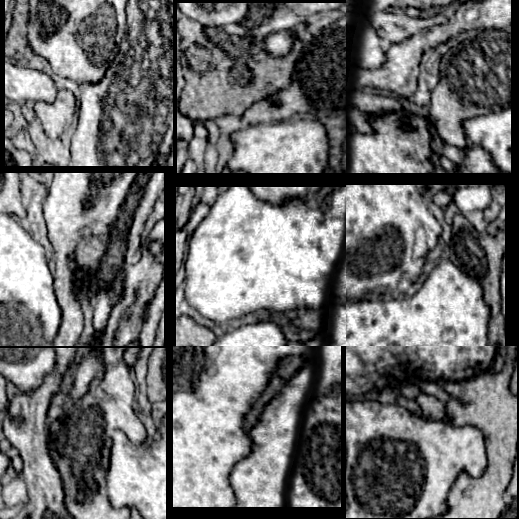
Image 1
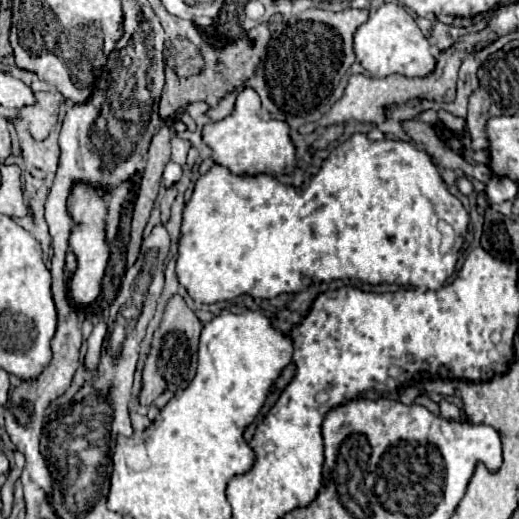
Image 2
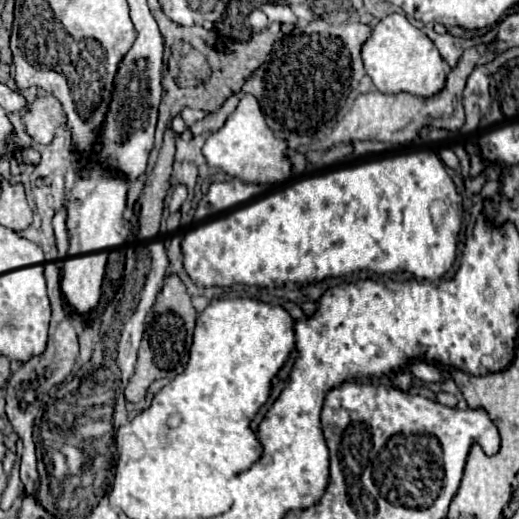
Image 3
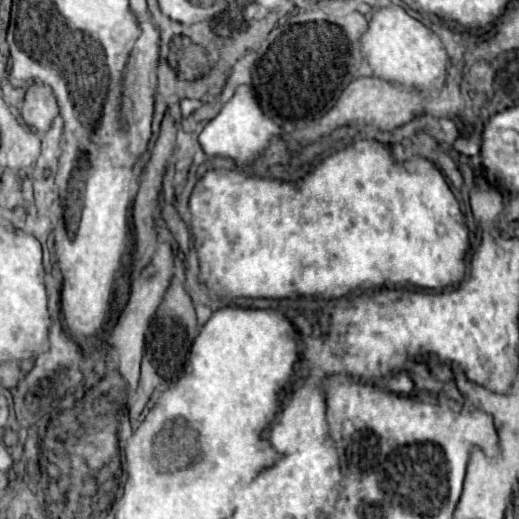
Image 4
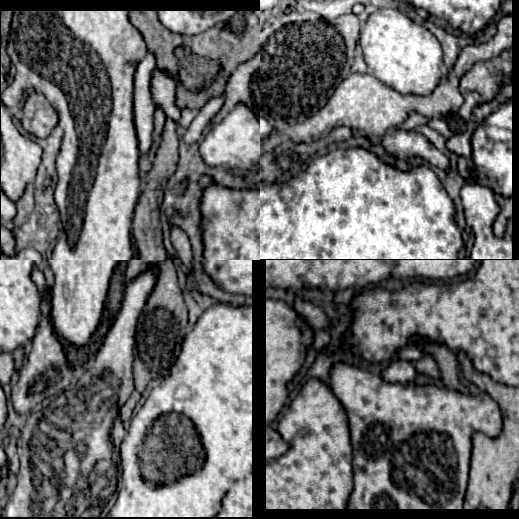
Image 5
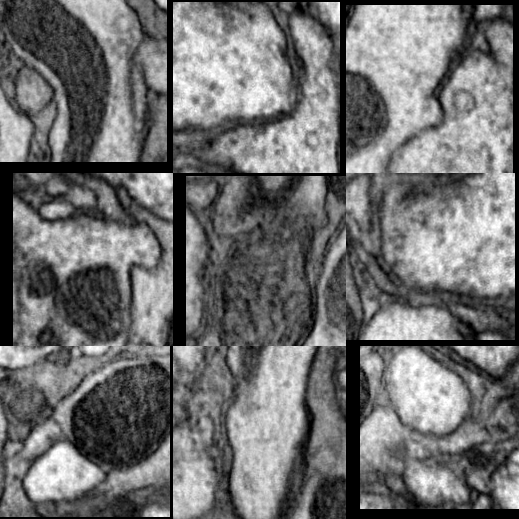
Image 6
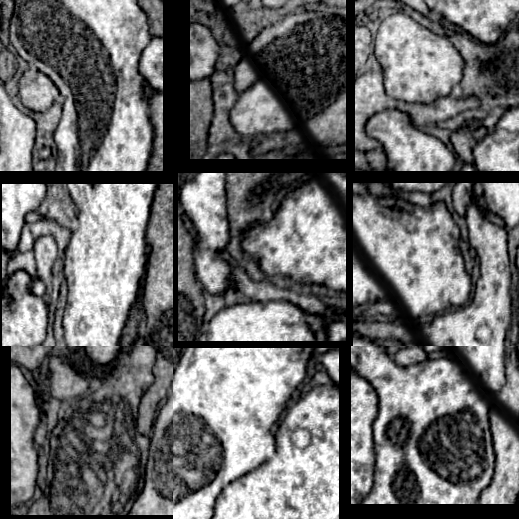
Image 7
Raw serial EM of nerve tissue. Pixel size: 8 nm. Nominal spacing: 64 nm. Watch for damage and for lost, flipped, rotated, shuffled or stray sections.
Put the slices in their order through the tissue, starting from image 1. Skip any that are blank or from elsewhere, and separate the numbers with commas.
1, 2, 3, 4, 5, 6, 7

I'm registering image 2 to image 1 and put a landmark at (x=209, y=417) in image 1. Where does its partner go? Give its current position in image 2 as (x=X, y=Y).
(x=203, y=428)

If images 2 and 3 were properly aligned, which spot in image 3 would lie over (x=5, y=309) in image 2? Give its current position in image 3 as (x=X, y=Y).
(x=2, y=300)

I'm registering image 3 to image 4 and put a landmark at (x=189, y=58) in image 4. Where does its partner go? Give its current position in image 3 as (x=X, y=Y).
(x=191, y=64)

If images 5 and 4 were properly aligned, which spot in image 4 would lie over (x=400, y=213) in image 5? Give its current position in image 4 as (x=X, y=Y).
(x=408, y=214)

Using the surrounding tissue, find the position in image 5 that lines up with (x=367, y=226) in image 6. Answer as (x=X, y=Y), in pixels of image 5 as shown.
(x=199, y=242)

